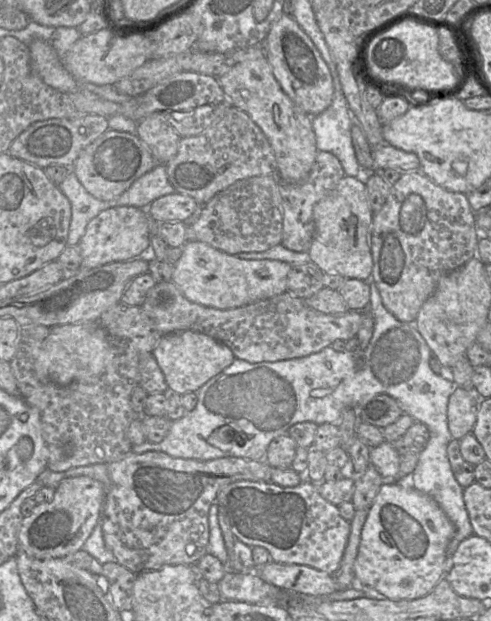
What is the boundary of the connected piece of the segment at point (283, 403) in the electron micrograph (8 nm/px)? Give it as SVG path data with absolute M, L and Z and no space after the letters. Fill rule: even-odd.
M372 273L364 281L370 286L368 310L374 318L373 334L364 350L337 352L328 346L306 357L260 363L250 363L235 358L230 366L194 392L198 396L196 407L191 412L185 413L182 418L173 421L167 436L160 443L146 441L141 445L133 445L132 452L143 454L159 451L174 458L200 461L223 457L263 461L271 441L288 434L289 429L295 424L338 423L345 409L362 407L374 396L387 394L399 403L403 414L410 415L415 422L424 423L428 427L429 441L419 454L418 464L410 476L410 485L432 496L455 526L455 534L447 547L450 569L450 558L459 544L471 535L475 535L464 503L464 488L456 480L447 456L447 446L453 439L448 429L448 401L455 384L430 368L429 359L432 351L415 327L415 321L402 322L385 308Z

